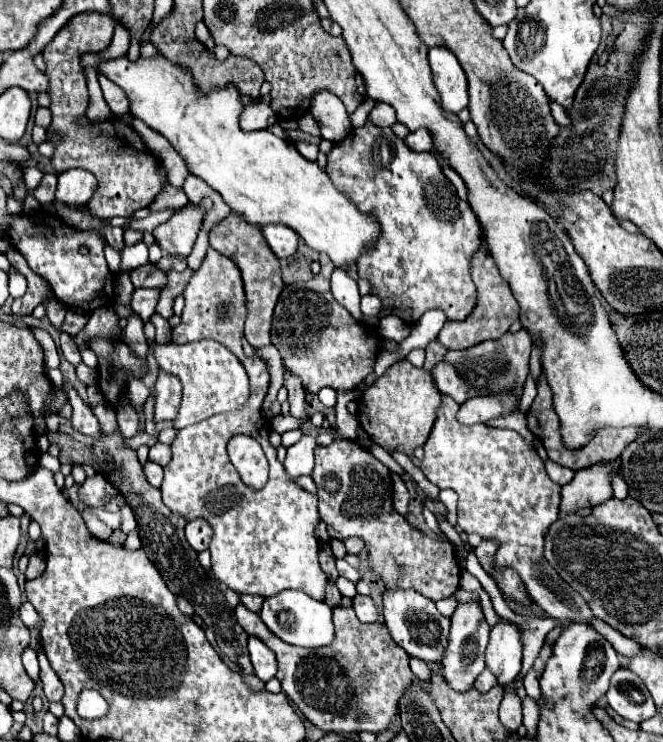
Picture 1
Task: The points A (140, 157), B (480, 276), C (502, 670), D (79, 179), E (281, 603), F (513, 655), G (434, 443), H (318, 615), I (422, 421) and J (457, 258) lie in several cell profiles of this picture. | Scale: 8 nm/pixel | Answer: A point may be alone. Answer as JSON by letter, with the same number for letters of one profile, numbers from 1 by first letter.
{"A":1,"B":2,"C":3,"D":4,"E":5,"F":3,"G":6,"H":5,"I":7,"J":8}

